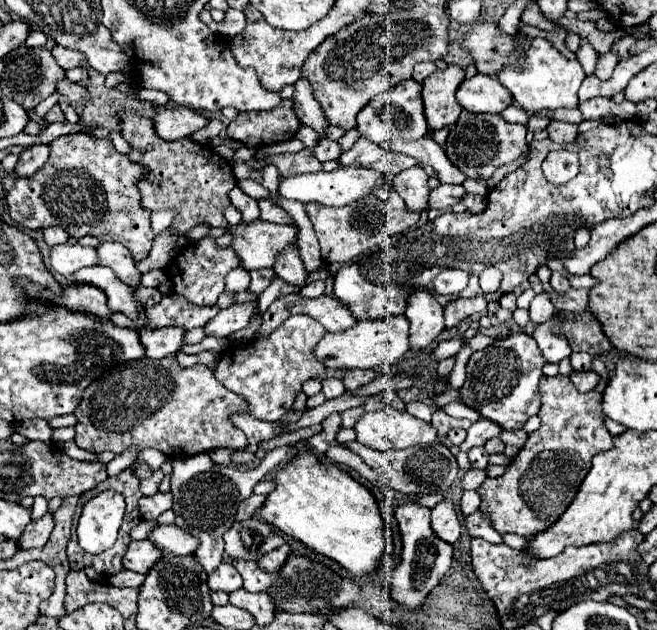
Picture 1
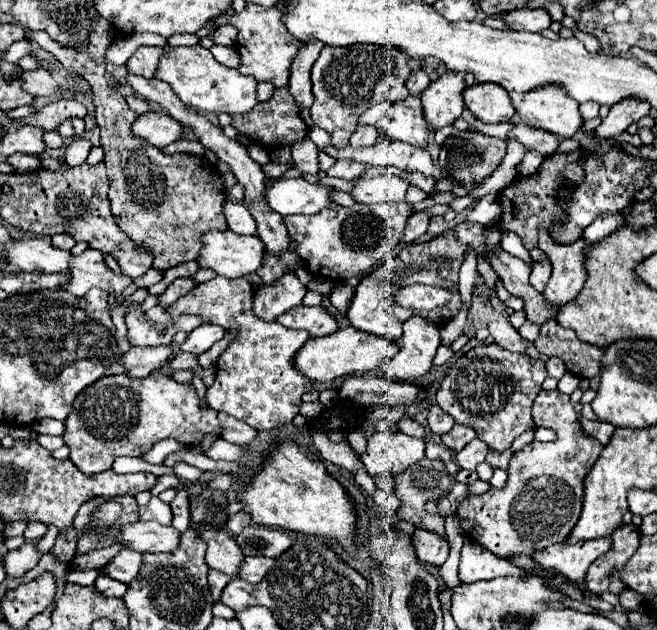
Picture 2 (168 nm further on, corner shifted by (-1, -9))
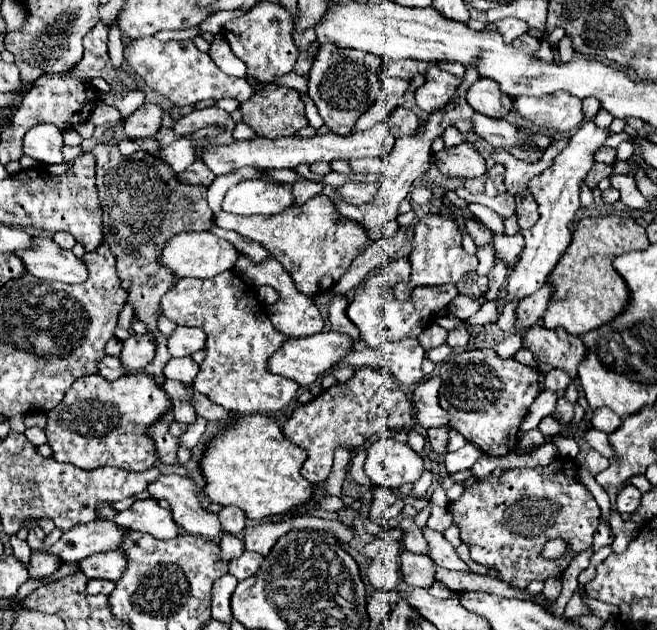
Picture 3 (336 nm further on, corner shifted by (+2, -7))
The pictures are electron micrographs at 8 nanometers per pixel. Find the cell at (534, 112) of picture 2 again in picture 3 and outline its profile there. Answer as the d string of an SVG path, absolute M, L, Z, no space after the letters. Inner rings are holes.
M552 93L546 97L516 97L516 107L522 119L542 129L570 133L582 123L582 101L570 93Z

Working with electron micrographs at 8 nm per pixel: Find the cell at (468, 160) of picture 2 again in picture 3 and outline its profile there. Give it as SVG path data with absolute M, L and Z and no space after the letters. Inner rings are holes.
M460 143L456 147L444 147L434 153L436 167L450 177L482 177L486 173L486 161L472 143Z

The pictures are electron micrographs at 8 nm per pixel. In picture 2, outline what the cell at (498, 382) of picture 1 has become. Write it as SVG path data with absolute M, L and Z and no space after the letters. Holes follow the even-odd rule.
M495 343L481 345L449 363L447 375L441 379L439 389L437 389L437 405L447 415L451 415L459 425L467 425L467 427L475 429L477 437L481 441L485 441L491 451L505 451L511 447L515 437L519 437L521 433L535 427L533 417L531 417L531 405L533 405L537 393L541 391L541 383L545 379L547 379L547 371L545 371L543 359L533 359L529 355L511 353Z

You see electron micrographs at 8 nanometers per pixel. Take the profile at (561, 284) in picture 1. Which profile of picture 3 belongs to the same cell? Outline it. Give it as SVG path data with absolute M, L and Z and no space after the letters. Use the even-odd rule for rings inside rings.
M594 121L582 123L578 127L578 131L574 133L574 137L570 139L570 145L554 159L554 163L544 173L540 173L528 181L528 191L534 195L534 199L538 203L540 219L536 221L536 225L532 229L528 230L520 229L515 214L504 220L504 233L506 235L522 233L526 239L522 259L516 263L516 267L508 275L508 283L504 287L506 301L524 299L526 295L532 295L534 291L538 291L546 283L546 279L554 271L554 267L558 265L564 251L568 249L568 245L572 241L570 227L572 227L572 221L576 217L576 211L580 209L580 187L582 187L588 171L594 165L596 151L604 145L604 141L608 137L612 137L612 131L608 127L606 129L596 127Z

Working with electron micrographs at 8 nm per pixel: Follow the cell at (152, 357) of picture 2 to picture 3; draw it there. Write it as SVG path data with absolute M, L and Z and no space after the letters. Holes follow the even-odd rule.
M106 355L106 357L100 361L98 369L100 369L100 375L102 375L104 379L108 379L108 381L116 381L118 377L124 375L124 365L122 365L120 357L108 357L108 355Z

